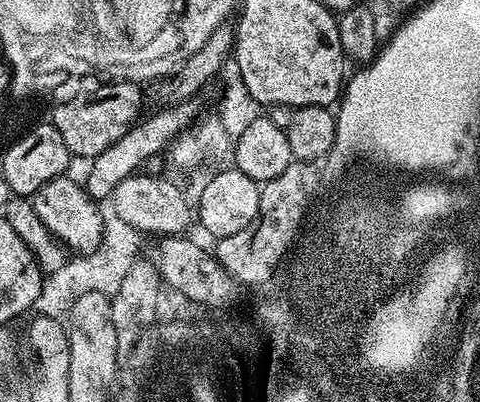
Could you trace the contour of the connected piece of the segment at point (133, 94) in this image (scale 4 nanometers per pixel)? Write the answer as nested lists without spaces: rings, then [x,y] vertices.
[[[119,78],[114,87],[106,87],[105,94],[101,96],[94,89],[82,90],[79,95],[72,100],[72,106],[64,105],[54,115],[50,115],[49,122],[57,130],[57,134],[61,134],[65,146],[69,146],[72,157],[90,158],[101,154],[101,150],[109,150],[109,146],[113,146],[113,142],[117,142],[117,138],[121,138],[121,134],[125,134],[140,119],[141,111],[139,107],[143,104],[143,92],[135,84],[130,84],[125,78]]]

